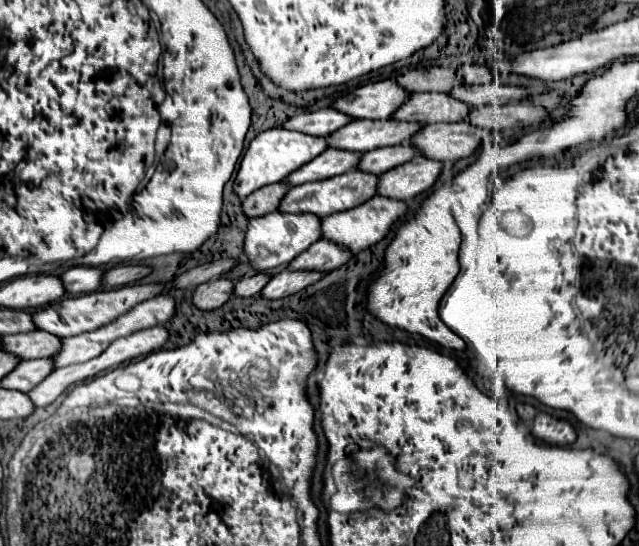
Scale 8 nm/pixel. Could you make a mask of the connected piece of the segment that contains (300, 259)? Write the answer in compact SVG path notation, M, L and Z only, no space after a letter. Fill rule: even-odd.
M320 239L312 243L304 253L300 253L288 269L314 269L314 271L332 271L344 263L348 263L352 251L340 247L340 243L332 243L330 239Z

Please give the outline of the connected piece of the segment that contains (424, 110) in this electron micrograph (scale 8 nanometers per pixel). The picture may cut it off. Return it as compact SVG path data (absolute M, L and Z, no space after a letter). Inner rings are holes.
M412 93L408 101L392 115L400 121L464 121L464 115L472 111L472 105L452 97L450 93Z

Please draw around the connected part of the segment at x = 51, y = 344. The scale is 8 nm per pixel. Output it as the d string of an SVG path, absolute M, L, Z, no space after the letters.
M40 329L20 335L4 335L2 341L4 341L4 351L10 351L22 359L50 357L56 355L56 351L60 351L60 339Z

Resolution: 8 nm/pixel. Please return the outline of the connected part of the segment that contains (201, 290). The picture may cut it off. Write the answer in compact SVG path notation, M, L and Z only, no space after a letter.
M226 277L202 283L194 293L194 305L198 309L206 309L206 311L218 309L234 297L232 287L234 287L234 281L226 279Z

